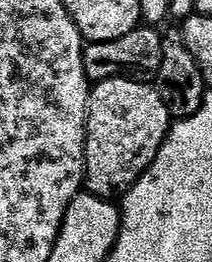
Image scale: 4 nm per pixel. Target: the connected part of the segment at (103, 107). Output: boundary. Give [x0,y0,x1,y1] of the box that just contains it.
[84,77,170,201]

